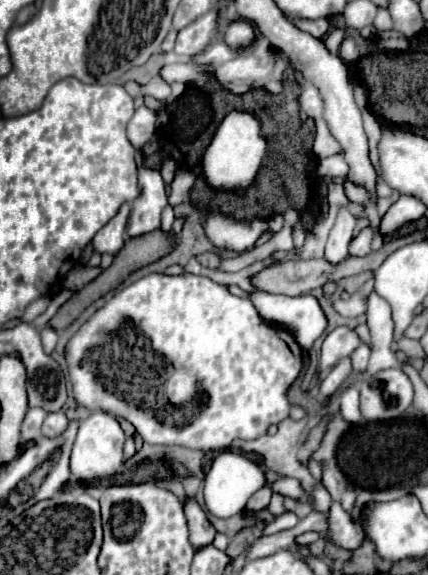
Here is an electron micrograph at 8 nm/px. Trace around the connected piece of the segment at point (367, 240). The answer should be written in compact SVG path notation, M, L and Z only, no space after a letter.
M367 226L365 230L359 232L357 238L349 244L349 254L351 256L365 256L371 250L371 240L373 240L373 230Z

